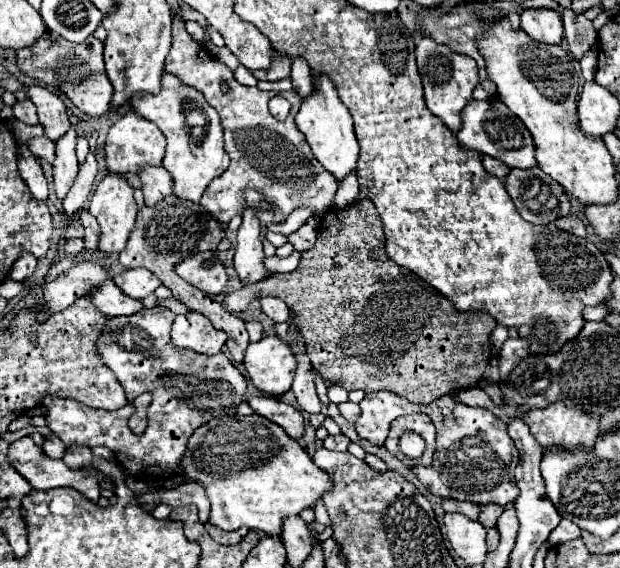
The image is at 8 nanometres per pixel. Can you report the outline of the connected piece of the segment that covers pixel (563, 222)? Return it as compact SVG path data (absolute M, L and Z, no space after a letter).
M568 214L568 216L560 216L556 222L554 222L560 230L566 230L570 234L576 234L576 236L586 236L586 226L582 222L582 218L578 218L576 214Z

